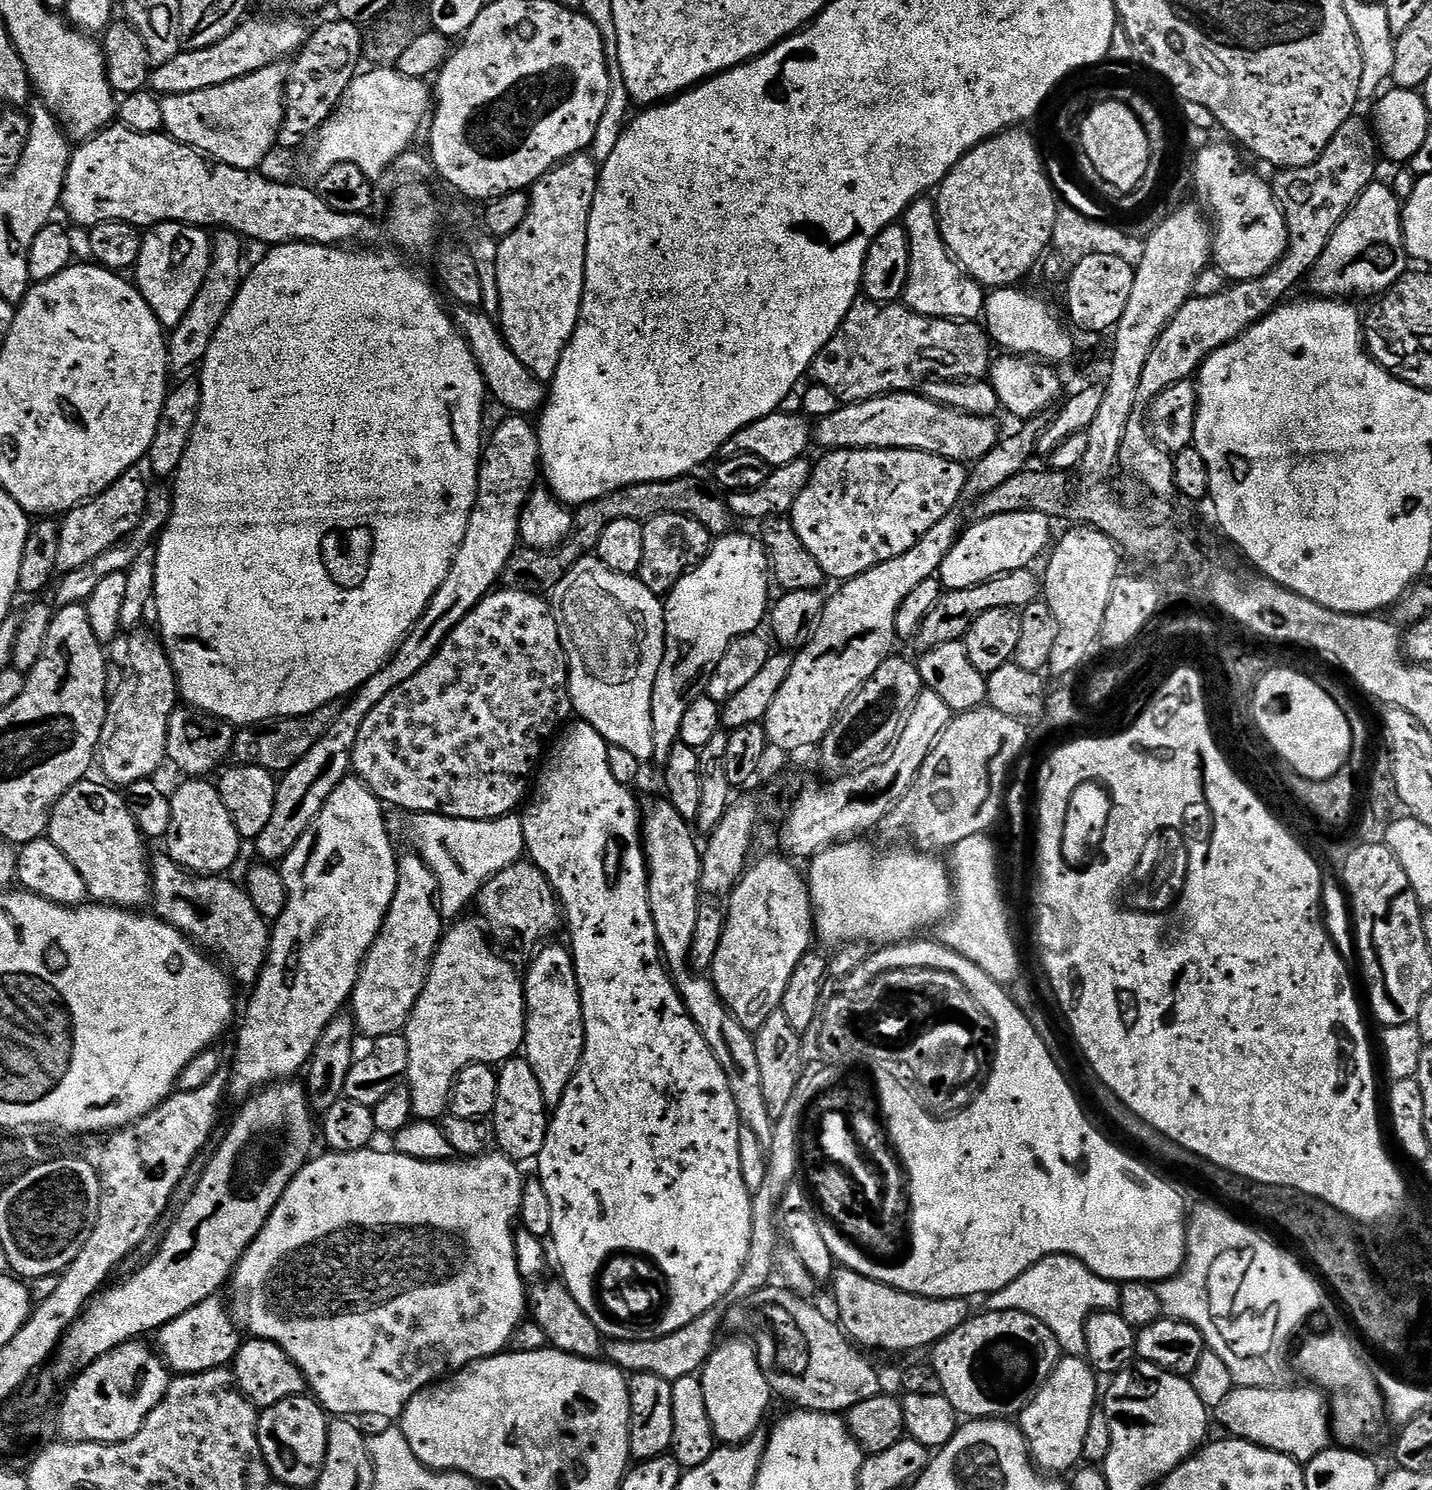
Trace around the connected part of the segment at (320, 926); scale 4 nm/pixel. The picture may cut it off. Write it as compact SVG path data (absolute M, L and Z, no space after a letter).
M345 778L282 862L279 873L286 886L286 906L271 925L268 956L256 987L251 989L252 1001L236 1036L231 1095L247 1098L277 1082L291 1081L295 1072L303 1073L318 1038L333 1018L341 1015L340 1007L351 1001L360 965L378 938L390 902L394 902L394 890L398 890L398 851L388 837L383 811L379 798L361 780Z

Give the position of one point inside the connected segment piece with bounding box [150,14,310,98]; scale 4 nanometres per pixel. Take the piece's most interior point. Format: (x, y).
(254, 44)

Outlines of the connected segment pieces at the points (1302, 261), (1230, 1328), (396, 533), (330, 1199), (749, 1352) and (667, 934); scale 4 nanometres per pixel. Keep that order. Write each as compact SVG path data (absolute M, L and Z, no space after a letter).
M1354 114L1349 120L1342 122L1342 126L1338 126L1338 134L1330 138L1326 150L1322 150L1317 160L1301 168L1277 171L1275 173L1277 176L1271 177L1272 196L1282 210L1288 231L1288 245L1282 258L1265 276L1253 280L1238 280L1229 283L1211 298L1192 296L1184 303L1182 310L1178 310L1178 314L1170 318L1162 334L1158 334L1158 342L1154 342L1146 358L1146 367L1142 369L1142 380L1138 382L1137 405L1147 405L1155 396L1162 394L1162 390L1174 386L1174 382L1195 377L1200 371L1200 365L1204 363L1206 357L1214 354L1214 350L1226 346L1232 340L1237 340L1246 329L1257 324L1262 318L1266 318L1293 295L1291 292L1295 290L1296 283L1299 280L1301 283L1316 265L1318 258L1322 258L1322 250L1326 250L1326 242L1330 242L1338 222L1342 222L1342 218L1351 210L1352 203L1377 179L1376 156L1378 160L1376 133L1373 132L1371 123L1365 117L1363 120L1360 114Z
M1200 1204L1193 1212L1191 1209L1186 1223L1188 1253L1184 1266L1177 1276L1155 1285L1161 1313L1167 1319L1181 1320L1197 1328L1211 1352L1230 1366L1233 1385L1241 1388L1273 1387L1284 1372L1284 1360L1272 1351L1286 1351L1292 1335L1323 1306L1321 1281L1311 1271L1308 1273L1286 1249L1279 1248L1250 1225L1235 1220L1230 1213L1212 1204Z
M278 244L278 245L275 245L275 247L274 247L274 246L272 246L272 247L269 247L269 248L268 248L268 249L267 249L267 251L265 251L265 252L268 252L268 253L266 253L266 254L265 254L265 256L264 256L264 257L262 257L262 258L261 258L261 260L260 260L260 261L258 261L258 262L257 262L257 264L256 264L256 269L254 269L254 270L253 270L253 272L252 272L252 269L251 269L251 272L250 272L250 274L248 274L248 275L245 275L245 278L244 278L244 283L243 283L243 285L242 285L242 290L241 290L241 291L240 291L240 292L239 292L239 293L238 293L238 295L236 295L236 297L235 297L235 298L234 298L234 302L233 302L233 303L232 303L232 305L231 305L231 306L230 306L230 310L229 310L229 311L228 311L228 313L227 313L227 314L226 314L226 318L222 318L222 322L221 322L221 323L220 323L220 325L219 325L219 326L218 326L218 330L217 330L217 331L216 331L216 333L215 333L215 334L214 334L214 338L213 338L213 339L212 339L212 341L211 341L211 342L210 342L210 350L209 350L209 351L208 351L208 352L207 352L207 354L205 354L205 355L204 355L204 359L203 359L203 361L202 361L202 367L201 367L201 368L200 368L200 369L199 369L199 372L200 372L200 371L201 371L201 372L200 372L200 373L199 373L199 372L198 372L198 379L199 379L199 381L200 381L200 389L201 389L201 390L202 390L202 402L201 402L201 403L200 403L200 409L199 409L199 410L198 410L198 418L197 418L197 419L196 419L196 421L195 421L195 422L194 422L194 430L193 430L193 431L192 431L192 433L191 433L191 434L190 434L190 442L189 442L189 443L188 443L188 445L187 445L187 446L186 446L186 454L182 454L182 462L181 462L181 463L180 463L180 465L179 465L179 466L178 466L178 470L177 470L177 471L176 471L176 475L175 475L175 477L174 477L174 495L173 495L173 497L172 497L172 513L171 513L171 514L170 514L170 518L169 518L169 519L168 519L168 524L167 524L167 525L166 525L166 527L165 527L165 528L164 528L164 531L163 531L163 532L161 532L161 533L160 533L160 535L159 535L159 537L158 537L158 543L157 543L157 544L156 544L156 545L155 545L155 549L156 549L156 595L155 595L155 597L154 597L154 616L155 616L155 612L156 612L156 616L157 616L157 618L158 618L158 619L160 619L160 628L159 628L159 627L158 627L158 635L159 635L159 637L160 637L160 639L161 639L161 640L163 640L163 641L164 641L164 648L165 648L165 649L166 649L166 650L167 650L167 652L168 652L168 657L169 657L169 658L170 658L170 662L171 662L171 663L172 663L172 674L173 674L173 677L174 677L174 679L175 679L175 681L176 681L176 686L177 686L177 689L178 689L178 696L179 696L179 699L180 699L180 700L181 700L181 701L183 701L183 703L184 703L184 704L185 704L185 705L187 705L187 707L189 707L189 708L195 708L195 709L196 709L196 711L197 711L197 712L204 712L204 713L206 713L206 715L207 715L207 716L215 716L215 717L216 717L216 719L217 719L217 720L219 720L219 721L221 721L221 722L223 722L223 723L225 723L225 724L231 724L231 725L233 725L233 726L251 726L251 725L253 725L253 724L262 724L262 723L264 723L264 721L265 721L265 720L281 720L281 719L282 719L282 718L286 718L286 717L287 717L287 716L305 716L305 715L306 715L306 714L310 714L310 713L311 713L311 712L313 712L313 711L314 711L314 710L318 710L318 709L319 709L319 708L321 708L321 707L322 707L322 706L326 706L326 705L327 705L327 704L335 704L335 703L337 703L337 702L340 702L340 701L343 701L343 700L344 700L344 699L345 699L345 698L347 698L347 697L349 697L349 696L351 696L351 695L352 695L352 693L353 693L353 692L357 692L357 690L358 690L358 689L360 689L360 687L361 687L361 686L363 686L363 685L364 685L364 683L365 683L365 682L366 682L366 678L374 678L374 674L378 674L378 670L382 670L382 666L383 666L383 665L384 665L384 663L385 663L385 662L386 662L386 661L387 661L387 660L388 660L388 659L389 659L389 658L390 658L390 657L391 657L391 656L393 656L393 655L394 655L394 653L395 653L395 652L396 652L396 651L398 651L398 649L399 649L399 648L400 648L400 644L401 644L401 643L402 643L402 642L403 642L403 641L404 641L404 640L405 640L405 638L406 638L406 637L408 637L408 631L410 631L410 629L411 629L411 628L413 628L413 627L414 627L414 625L416 625L416 623L417 623L417 622L418 622L418 618L419 618L419 617L420 617L420 615L421 615L421 614L423 614L423 613L424 613L424 611L426 611L426 610L427 610L427 609L428 609L428 604L429 604L429 603L430 603L430 602L431 602L431 600L432 600L432 595L433 595L433 594L435 594L435 592L436 592L436 591L437 591L437 590L438 590L438 586L442 586L442 582L443 582L443 581L444 581L444 579L446 579L446 578L447 578L447 576L448 576L448 575L449 575L449 574L450 574L450 566L451 566L451 565L452 565L452 563L453 563L453 562L454 562L454 558L455 558L455 557L456 557L456 555L457 555L457 554L458 554L458 546L462 546L462 538L466 538L466 526L467 526L467 525L468 525L468 523L469 523L469 522L470 522L470 514L471 514L471 513L472 513L472 507L473 507L473 506L474 506L474 502L475 502L475 501L476 501L476 491L477 491L477 490L478 490L478 478L479 478L479 477L480 477L480 458L481 458L481 455L482 455L482 441L483 441L483 440L484 440L484 439L485 439L485 436L486 436L486 428L485 428L485 432L484 432L484 396L485 396L485 400L486 400L486 389L485 389L485 387L484 387L484 379L483 379L483 378L482 378L482 374L481 374L481 373L480 373L480 371L479 371L479 370L478 370L478 362L474 362L474 356L473 356L473 354L472 354L472 351L471 351L471 350L470 350L470 348L469 348L469 346L468 346L468 344L467 344L467 343L466 343L466 341L465 341L465 340L464 340L464 335L462 335L462 334L461 334L461 333L460 333L460 330L459 330L459 328L457 328L457 327L456 327L456 325L455 325L455 323L454 323L454 320L453 320L453 317L452 317L452 316L451 316L451 315L450 315L450 312L447 312L447 310L446 310L446 309L444 309L444 304L443 304L443 302L442 302L442 301L440 301L440 300L439 300L439 298L438 298L438 297L436 297L436 292L435 292L435 290L434 290L434 289L432 289L432 284L431 284L431 282L430 282L430 281L428 281L428 280L427 280L427 278L426 278L426 277L424 277L424 276L423 276L423 274L422 274L422 273L420 273L420 272L415 272L415 270L414 270L414 269L412 269L412 268L411 268L411 266L410 266L410 265L408 265L408 264L399 264L399 262L398 262L398 261L396 261L396 260L384 260L384 256L383 256L383 254L382 254L382 253L380 253L380 252L352 252L352 251L356 251L356 250L349 250L349 249L348 249L348 248L347 248L347 247L344 247L344 246L333 246L333 245L331 245L331 244Z
M371 1147L363 1148L357 1152L333 1152L325 1151L325 1156L309 1159L302 1171L290 1182L290 1186L282 1194L282 1198L274 1206L274 1210L270 1214L270 1218L264 1224L264 1228L258 1234L258 1238L254 1238L254 1242L244 1252L244 1257L240 1259L240 1263L236 1266L230 1281L230 1289L232 1288L232 1304L230 1300L230 1311L241 1329L248 1328L247 1335L258 1340L269 1340L274 1342L283 1350L288 1357L298 1366L298 1370L303 1374L307 1387L310 1389L311 1395L317 1404L324 1409L325 1412L336 1418L361 1418L360 1416L392 1416L399 1418L404 1413L404 1407L410 1402L410 1398L414 1394L418 1394L423 1388L427 1388L429 1384L443 1381L449 1373L455 1374L468 1364L473 1364L476 1360L485 1360L491 1356L498 1356L505 1351L512 1343L512 1335L519 1327L526 1316L526 1280L520 1276L518 1270L518 1262L515 1260L515 1231L514 1221L518 1216L518 1209L522 1204L523 1188L526 1181L525 1174L520 1173L521 1165L510 1157L505 1156L499 1150L493 1150L483 1156L469 1159L467 1162L441 1162L431 1164L430 1162L422 1162L418 1158L406 1158L400 1156L394 1150L388 1152L372 1152Z
M728 1340L713 1348L708 1361L704 1363L700 1381L706 1394L706 1414L710 1414L710 1426L714 1430L717 1441L724 1446L739 1446L755 1432L761 1431L764 1415L768 1412L768 1403L774 1400L772 1387L768 1384L766 1374L756 1360L756 1349L751 1343L742 1340Z
M667 798L643 805L642 816L644 863L648 866L648 902L663 963L686 1006L688 1017L694 1026L698 1026L702 1038L706 1038L706 1046L710 1046L714 1058L718 1058L718 1066L722 1066L722 1074L726 1074L726 1082L730 1082L730 1094L734 1094L734 1106L738 1106L741 1125L749 1127L767 1150L771 1145L774 1118L770 1110L766 1110L766 1097L762 1094L762 1073L753 1033L745 1030L721 1002L711 979L707 975L697 974L690 963L694 926L698 926L698 914L702 907L701 845L696 845L693 825L684 820L678 810L674 810Z

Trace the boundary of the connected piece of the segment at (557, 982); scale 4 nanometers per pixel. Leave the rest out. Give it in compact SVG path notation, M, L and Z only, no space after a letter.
M552 944L549 948L541 947L532 965L528 968L528 976L523 977L524 982L524 1047L523 1059L530 1062L530 1070L534 1070L534 1078L538 1078L538 1086L542 1088L542 1098L550 1106L562 1102L562 1094L566 1094L566 1086L574 1078L578 1066L582 1062L584 1053L584 1015L580 991L576 981L576 967L572 965L572 953L567 947Z

